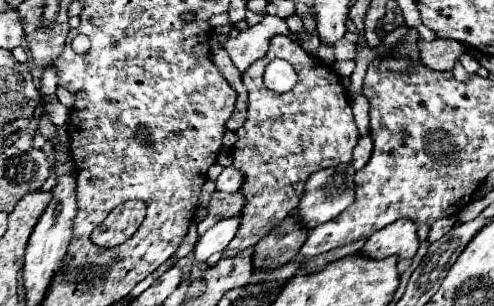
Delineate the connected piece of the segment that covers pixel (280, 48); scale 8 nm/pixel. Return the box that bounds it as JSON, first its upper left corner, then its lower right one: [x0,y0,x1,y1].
[222,36,358,256]

